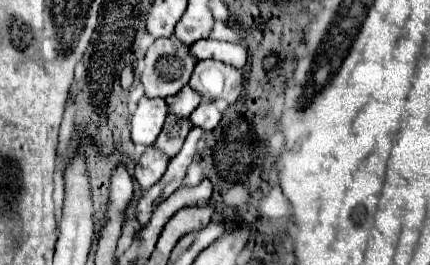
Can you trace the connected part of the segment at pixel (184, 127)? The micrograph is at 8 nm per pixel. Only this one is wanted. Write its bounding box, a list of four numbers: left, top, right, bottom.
[154,115,190,159]

